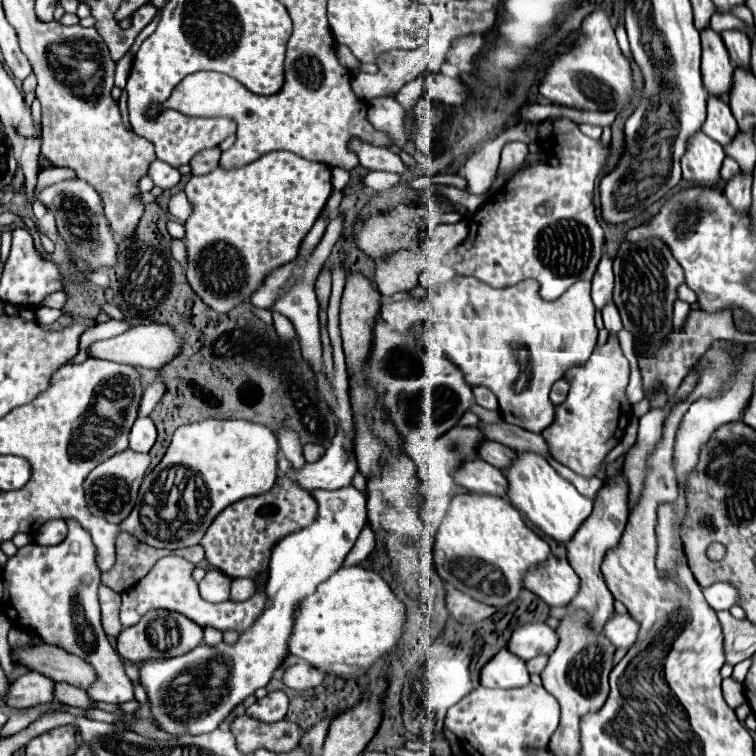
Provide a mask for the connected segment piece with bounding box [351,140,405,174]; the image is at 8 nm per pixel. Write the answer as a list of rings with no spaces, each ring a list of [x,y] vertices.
[[[357,140],[351,146],[357,152],[359,164],[365,170],[383,170],[383,172],[405,174],[405,166],[403,166],[401,158],[397,154],[393,154],[389,148],[375,148],[369,144],[361,144]]]

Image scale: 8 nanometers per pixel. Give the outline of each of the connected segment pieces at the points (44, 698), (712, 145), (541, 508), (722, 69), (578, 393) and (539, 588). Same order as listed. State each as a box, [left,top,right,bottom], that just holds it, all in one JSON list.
[[5,672,53,710],[681,132,725,186],[505,450,593,542],[699,28,733,98],[541,334,631,478],[523,556,579,606]]

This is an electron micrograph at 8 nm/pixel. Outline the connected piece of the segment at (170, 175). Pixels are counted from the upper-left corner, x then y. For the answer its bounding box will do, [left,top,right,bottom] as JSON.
[149,160,181,188]

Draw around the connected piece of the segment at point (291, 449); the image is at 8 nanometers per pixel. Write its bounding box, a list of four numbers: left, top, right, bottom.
[279,428,305,468]

